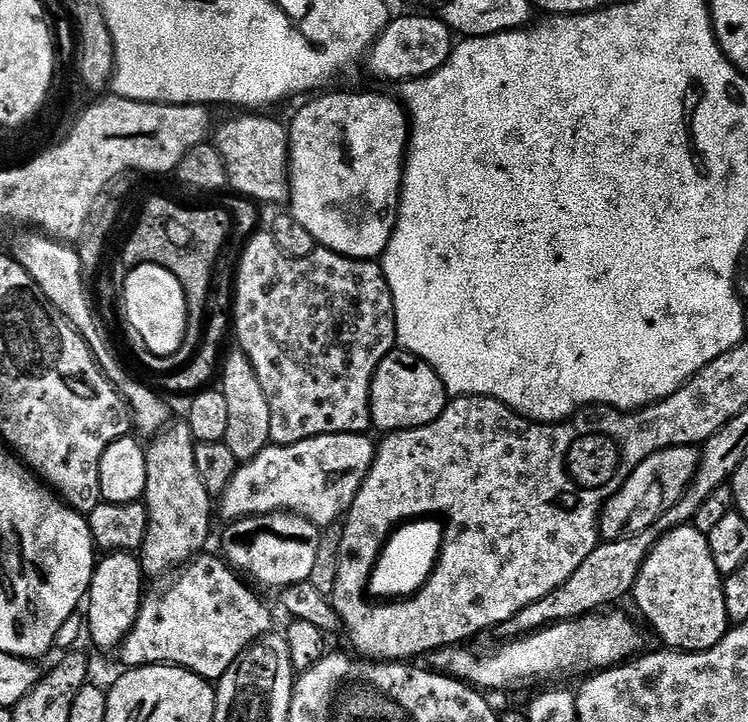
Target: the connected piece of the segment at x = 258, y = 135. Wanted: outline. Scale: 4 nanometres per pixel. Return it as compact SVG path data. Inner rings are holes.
M236 114L214 132L214 146L220 151L220 157L228 171L228 188L253 202L280 204L288 200L288 130L282 123L271 120L264 114Z

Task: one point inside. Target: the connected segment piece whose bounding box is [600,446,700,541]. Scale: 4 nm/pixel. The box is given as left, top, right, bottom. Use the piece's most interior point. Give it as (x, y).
(662, 479)

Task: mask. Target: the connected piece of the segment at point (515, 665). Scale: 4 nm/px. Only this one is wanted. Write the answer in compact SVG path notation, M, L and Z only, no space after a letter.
M612 610L607 614L579 616L576 620L567 620L561 624L549 624L548 627L532 632L528 636L500 642L497 648L488 648L485 652L475 652L472 646L453 646L439 648L431 653L431 667L435 671L463 680L477 689L484 688L520 688L523 684L532 684L535 680L544 680L547 676L560 676L563 672L572 672L576 667L584 668L589 664L592 670L603 670L641 655L644 636L636 629L636 624L628 616Z

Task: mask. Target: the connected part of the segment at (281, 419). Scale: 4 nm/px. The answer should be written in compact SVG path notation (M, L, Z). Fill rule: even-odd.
M268 230L253 232L243 248L244 253L241 254L240 260L238 256L238 267L234 272L234 336L236 332L236 340L240 343L237 344L239 351L248 356L248 361L254 366L254 374L258 374L258 382L262 382L262 394L266 394L266 402L270 402L271 443L297 444L315 436L333 436L339 432L367 433L373 427L370 414L372 375L375 374L382 358L386 358L397 347L394 298L390 294L383 267L376 260L351 260L348 256L322 247L317 247L314 254L306 254L306 258L290 258L282 254L282 250L278 250L272 233Z

